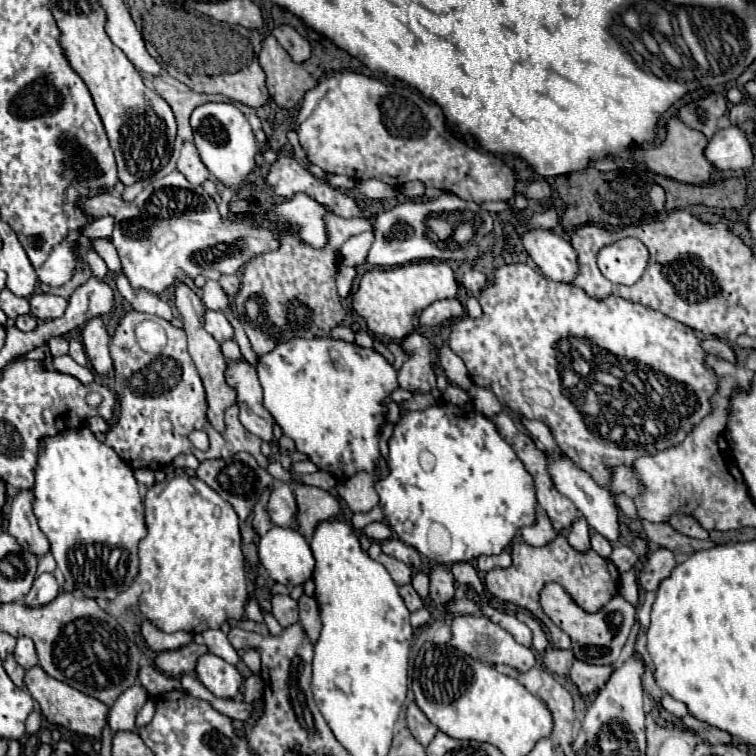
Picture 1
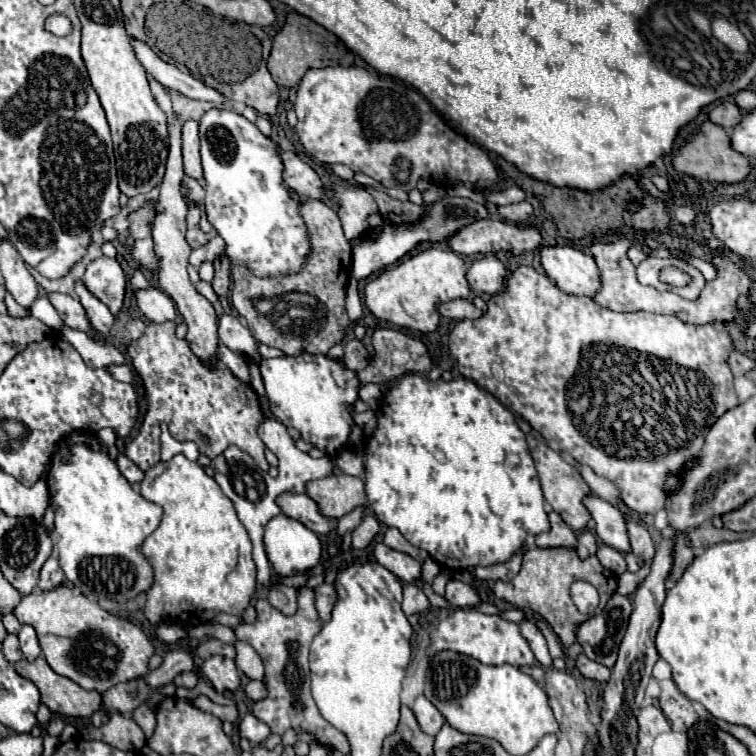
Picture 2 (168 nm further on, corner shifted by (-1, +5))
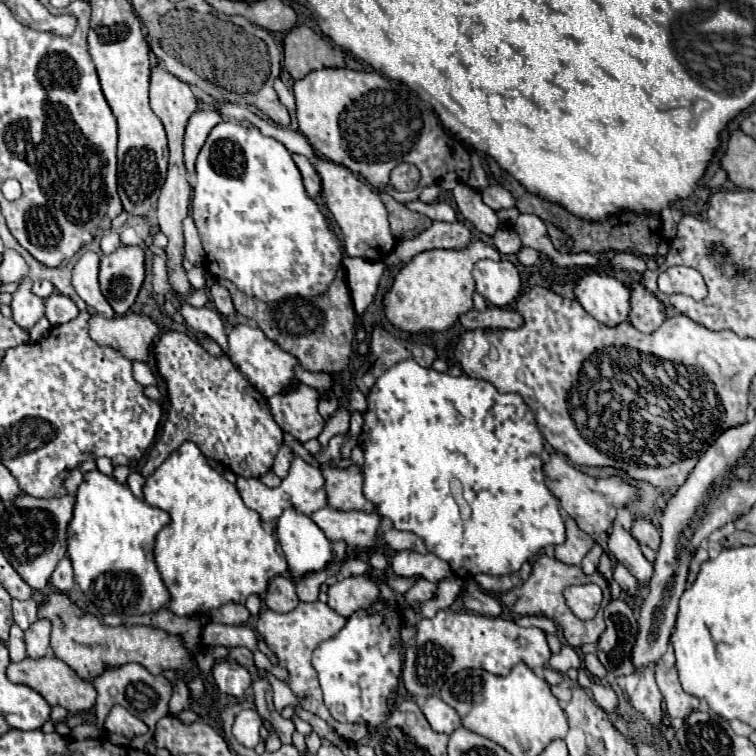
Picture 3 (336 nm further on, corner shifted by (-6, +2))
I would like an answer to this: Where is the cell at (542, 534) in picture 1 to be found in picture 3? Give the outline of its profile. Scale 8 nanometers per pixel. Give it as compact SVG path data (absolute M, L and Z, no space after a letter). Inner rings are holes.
M570 517L564 519L564 525L566 525L566 541L562 545L554 547L554 557L568 565L580 565L582 557L594 545L594 539L588 533L580 531L576 521Z

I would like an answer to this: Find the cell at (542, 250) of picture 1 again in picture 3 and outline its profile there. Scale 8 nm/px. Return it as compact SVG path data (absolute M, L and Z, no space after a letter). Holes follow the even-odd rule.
M584 273L574 285L574 295L578 303L594 319L616 325L626 321L628 315L628 289L610 275L604 273Z

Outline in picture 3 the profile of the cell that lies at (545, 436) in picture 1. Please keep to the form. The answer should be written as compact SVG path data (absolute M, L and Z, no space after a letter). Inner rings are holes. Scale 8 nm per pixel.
M638 517L632 521L632 527L630 527L630 535L640 543L640 545L648 545L650 549L658 549L660 545L660 531L644 517Z

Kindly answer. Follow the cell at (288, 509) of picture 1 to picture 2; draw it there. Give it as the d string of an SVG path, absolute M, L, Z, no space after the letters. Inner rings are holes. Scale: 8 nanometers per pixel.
M285 492L285 494L281 494L277 498L277 504L281 506L281 510L283 510L285 516L299 520L307 528L311 528L315 534L329 536L337 528L337 520L323 516L319 512L317 502L311 500L307 494L291 494L291 492Z

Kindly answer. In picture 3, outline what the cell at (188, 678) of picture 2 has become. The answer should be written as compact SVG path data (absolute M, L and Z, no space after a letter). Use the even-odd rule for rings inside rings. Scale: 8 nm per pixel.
M128 663L128 665L122 665L118 669L106 669L100 677L94 679L94 687L98 691L98 701L96 701L96 727L102 733L102 737L108 737L108 733L104 729L104 719L108 717L110 709L116 703L122 705L124 709L128 709L138 719L142 719L150 729L154 729L154 725L158 723L158 719L162 719L164 715L168 715L168 701L170 701L170 697L174 693L174 685L166 677L152 675L152 673L148 673L138 663Z

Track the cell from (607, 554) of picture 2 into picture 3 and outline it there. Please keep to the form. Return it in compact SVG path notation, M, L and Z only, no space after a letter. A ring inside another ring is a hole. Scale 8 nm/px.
M616 563L616 565L614 565L614 581L622 587L622 591L626 591L626 593L630 593L630 595L634 595L636 589L638 589L636 577L634 577L622 563Z

